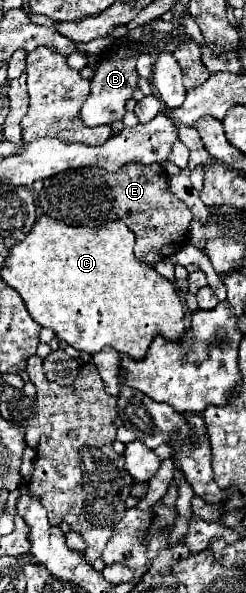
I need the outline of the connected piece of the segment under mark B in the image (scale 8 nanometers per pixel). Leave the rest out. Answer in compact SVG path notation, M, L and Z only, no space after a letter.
M147 34L139 42L131 42L129 38L119 38L119 46L117 46L117 42L113 46L109 46L101 54L101 62L95 68L95 74L91 78L91 94L79 110L79 120L85 126L91 126L91 128L123 120L123 116L127 112L125 102L129 98L133 98L133 92L139 88L137 86L139 74L137 74L137 68L135 68L137 56L143 54L143 52L155 52L155 50L157 50L157 44L153 40L149 40Z

